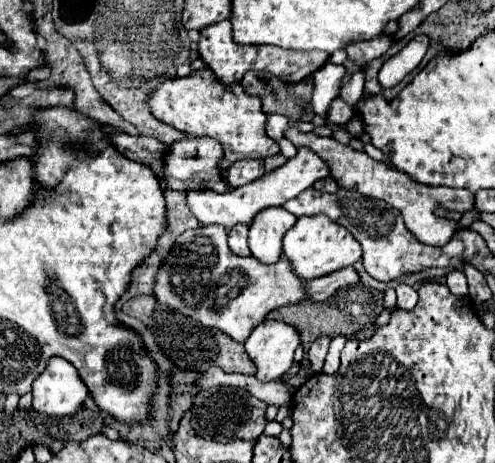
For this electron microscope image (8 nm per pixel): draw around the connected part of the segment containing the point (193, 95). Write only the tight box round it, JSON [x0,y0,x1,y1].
[148,68,280,170]

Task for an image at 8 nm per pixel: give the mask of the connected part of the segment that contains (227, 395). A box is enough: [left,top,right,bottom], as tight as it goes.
[190,386,266,442]

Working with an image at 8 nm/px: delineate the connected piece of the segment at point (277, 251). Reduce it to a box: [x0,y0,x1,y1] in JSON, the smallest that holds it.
[248,208,296,264]

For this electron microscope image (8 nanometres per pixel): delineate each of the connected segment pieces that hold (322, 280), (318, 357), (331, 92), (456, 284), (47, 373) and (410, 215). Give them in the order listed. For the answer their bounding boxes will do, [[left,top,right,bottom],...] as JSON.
[[304,266,360,302],[308,336,330,374],[312,62,346,118],[446,270,468,296],[32,356,88,418],[284,126,472,246]]

